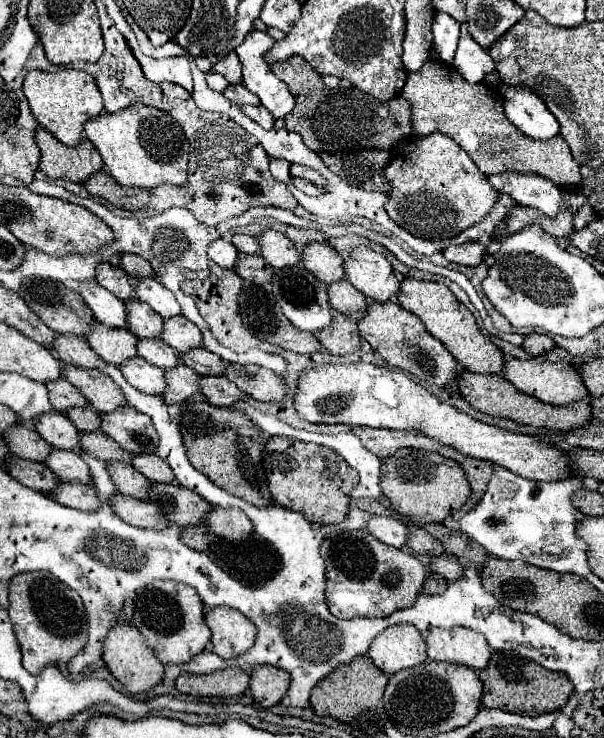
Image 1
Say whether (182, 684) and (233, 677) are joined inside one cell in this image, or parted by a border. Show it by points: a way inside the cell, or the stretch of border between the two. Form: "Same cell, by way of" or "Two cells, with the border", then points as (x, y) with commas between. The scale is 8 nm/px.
Same cell, by way of (209, 688)

